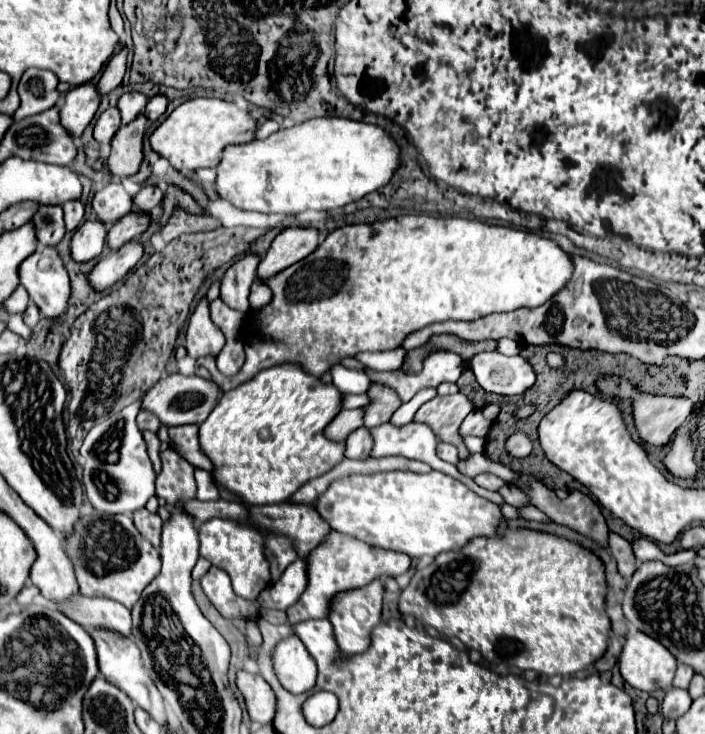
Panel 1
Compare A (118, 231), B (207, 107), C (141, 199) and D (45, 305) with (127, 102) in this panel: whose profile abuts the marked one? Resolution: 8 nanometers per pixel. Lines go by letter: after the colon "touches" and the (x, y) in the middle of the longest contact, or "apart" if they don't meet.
A: apart
B: apart
C: apart
D: apart

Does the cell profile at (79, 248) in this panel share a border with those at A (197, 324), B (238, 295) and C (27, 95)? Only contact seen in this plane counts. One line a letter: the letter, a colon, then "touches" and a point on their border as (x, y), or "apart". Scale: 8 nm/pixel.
A: apart
B: apart
C: apart

